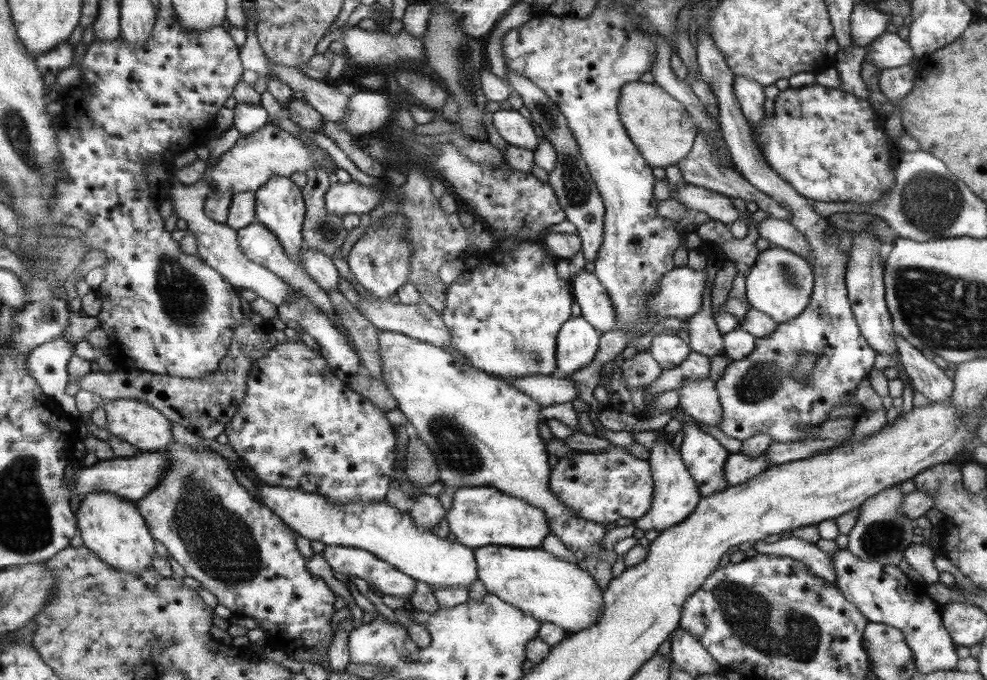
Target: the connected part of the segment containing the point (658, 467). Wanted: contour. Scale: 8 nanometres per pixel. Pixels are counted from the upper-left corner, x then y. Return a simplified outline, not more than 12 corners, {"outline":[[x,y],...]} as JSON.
{"outline":[[672,439],[649,450],[653,506],[636,529],[662,533],[701,502],[700,488]]}

